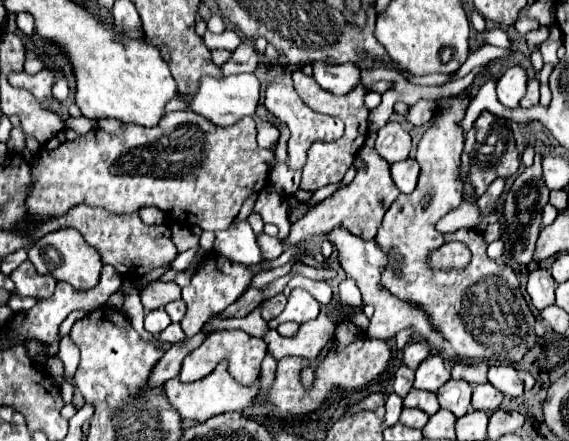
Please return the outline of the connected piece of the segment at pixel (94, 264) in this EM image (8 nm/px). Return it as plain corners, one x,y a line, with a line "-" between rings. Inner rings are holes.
59,228
59,232
49,232
49,236
39,238
31,248
27,248
27,254
39,274
51,274
55,280
69,282
75,288
93,288
103,266
95,248
91,248
73,228

